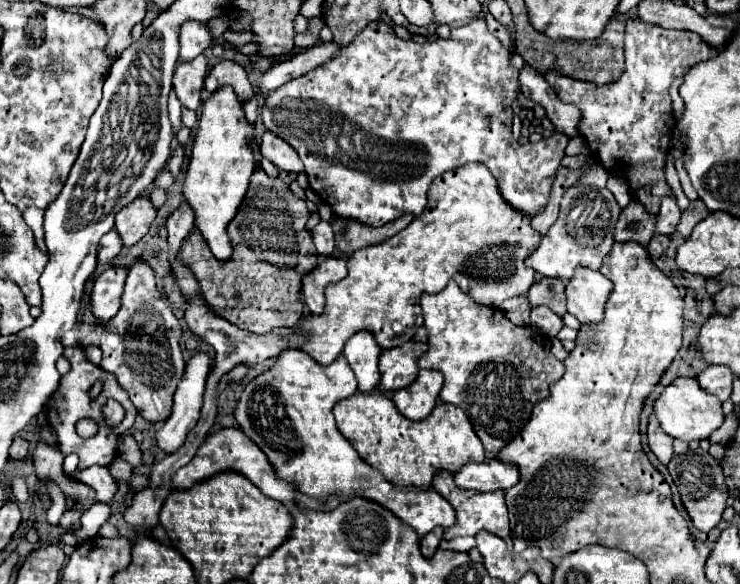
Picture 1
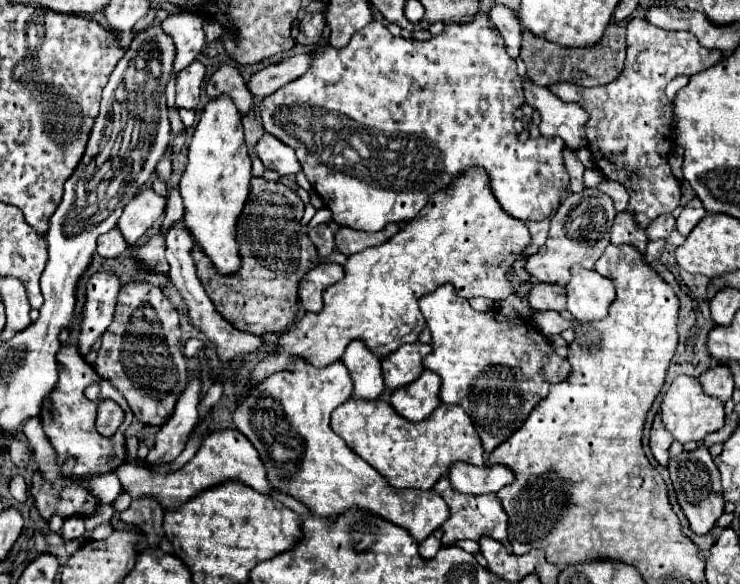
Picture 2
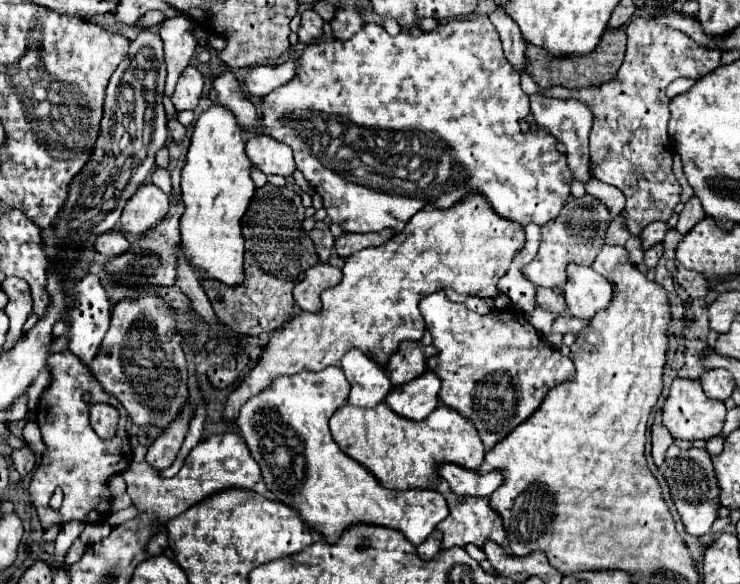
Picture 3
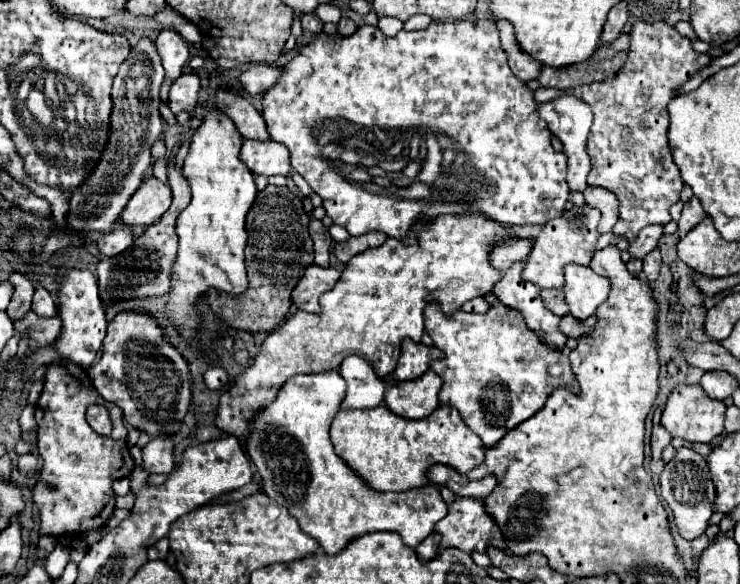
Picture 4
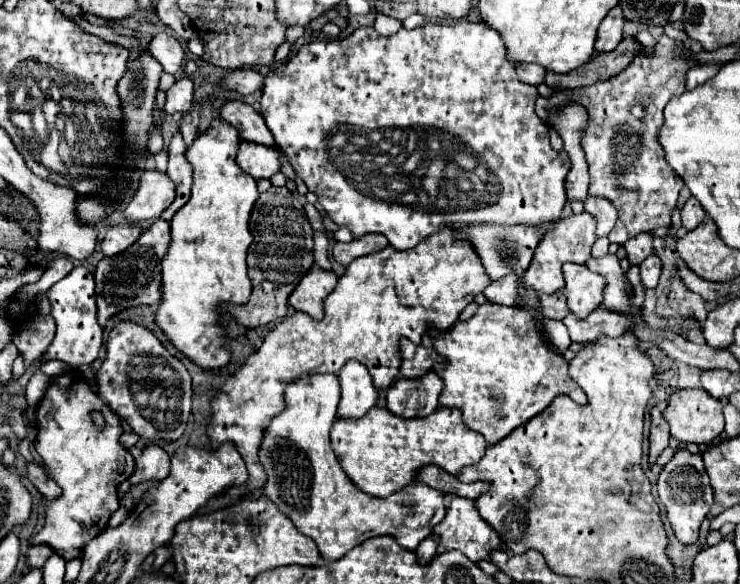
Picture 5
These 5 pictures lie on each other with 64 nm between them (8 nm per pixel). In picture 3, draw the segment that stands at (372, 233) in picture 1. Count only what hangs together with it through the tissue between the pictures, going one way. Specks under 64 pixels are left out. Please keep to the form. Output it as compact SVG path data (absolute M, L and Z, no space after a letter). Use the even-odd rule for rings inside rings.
M382 230L376 234L350 234L346 232L336 240L336 252L340 258L348 258L350 254L370 248L370 246L382 246L394 232L392 230Z

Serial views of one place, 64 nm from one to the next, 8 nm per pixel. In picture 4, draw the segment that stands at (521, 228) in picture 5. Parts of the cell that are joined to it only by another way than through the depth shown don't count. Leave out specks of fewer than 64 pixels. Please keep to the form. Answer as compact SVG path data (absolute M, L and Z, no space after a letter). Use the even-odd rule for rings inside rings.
M512 238L512 240L496 242L492 246L492 254L488 256L488 260L490 260L492 268L508 270L512 264L526 260L532 246L534 246L534 240L530 240L530 238Z

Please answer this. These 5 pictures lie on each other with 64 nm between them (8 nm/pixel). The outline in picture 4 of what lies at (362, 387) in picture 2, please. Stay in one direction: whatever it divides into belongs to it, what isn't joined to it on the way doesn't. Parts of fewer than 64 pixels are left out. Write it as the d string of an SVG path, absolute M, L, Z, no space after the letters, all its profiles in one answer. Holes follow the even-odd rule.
M348 356L340 366L346 380L346 396L342 410L368 410L384 400L386 382L380 380L362 356Z

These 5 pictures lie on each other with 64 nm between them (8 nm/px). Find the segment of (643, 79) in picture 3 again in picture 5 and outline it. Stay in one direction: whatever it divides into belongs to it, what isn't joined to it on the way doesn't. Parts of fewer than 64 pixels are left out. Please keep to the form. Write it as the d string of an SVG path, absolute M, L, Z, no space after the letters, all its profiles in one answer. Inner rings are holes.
M662 34L658 44L654 46L654 54L652 56L636 56L624 74L614 76L604 82L598 82L598 84L592 84L592 86L586 86L586 88L576 88L572 92L554 92L550 98L540 96L536 100L536 114L548 126L550 126L550 122L548 122L550 108L560 108L560 106L566 106L568 102L576 102L586 108L588 124L582 134L582 150L584 150L586 162L590 166L590 196L606 198L618 210L618 222L612 228L612 232L608 234L610 242L624 244L642 232L650 232L658 226L670 226L672 210L676 208L678 192L684 186L684 182L680 180L680 176L672 174L672 168L668 168L668 164L664 160L664 150L658 146L658 140L656 140L656 130L660 130L660 124L664 124L662 110L664 110L666 102L672 96L680 96L686 90L684 74L688 68L696 66L696 64L692 64L692 60L686 60L680 54L682 54L682 44L670 40L666 34ZM636 102L642 104L644 112L646 112L646 116L640 120L630 114L630 108Z

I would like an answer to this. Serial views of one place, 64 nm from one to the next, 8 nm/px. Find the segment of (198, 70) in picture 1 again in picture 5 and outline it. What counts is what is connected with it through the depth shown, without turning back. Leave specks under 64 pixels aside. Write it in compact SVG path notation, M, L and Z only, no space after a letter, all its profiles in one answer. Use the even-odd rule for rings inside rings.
M180 78L178 82L174 82L174 86L166 92L166 104L164 104L164 112L166 114L174 114L174 112L190 112L194 104L194 84L188 78Z

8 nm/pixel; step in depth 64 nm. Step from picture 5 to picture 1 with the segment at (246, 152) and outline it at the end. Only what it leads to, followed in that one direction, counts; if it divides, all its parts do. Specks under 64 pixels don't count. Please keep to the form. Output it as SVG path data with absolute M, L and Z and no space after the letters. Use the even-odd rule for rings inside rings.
M266 132L262 136L260 152L280 172L290 172L290 174L302 172L302 160L296 156L296 150L288 142L284 142L282 138L276 138L272 132Z

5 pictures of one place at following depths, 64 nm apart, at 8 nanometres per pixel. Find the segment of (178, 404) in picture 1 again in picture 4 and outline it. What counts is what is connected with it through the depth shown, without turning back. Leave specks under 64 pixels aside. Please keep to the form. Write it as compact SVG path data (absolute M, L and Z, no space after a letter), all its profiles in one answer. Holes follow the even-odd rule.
M154 438L142 448L142 470L150 474L170 474L174 468L174 444L172 438Z

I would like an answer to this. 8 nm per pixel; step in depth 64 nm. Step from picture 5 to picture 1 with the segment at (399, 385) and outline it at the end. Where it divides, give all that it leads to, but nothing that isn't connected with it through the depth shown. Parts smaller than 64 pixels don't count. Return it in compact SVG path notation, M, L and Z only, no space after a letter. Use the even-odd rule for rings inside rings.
M420 370L418 378L410 386L394 392L392 402L396 404L398 412L408 420L424 420L434 410L440 388L442 388L440 372Z

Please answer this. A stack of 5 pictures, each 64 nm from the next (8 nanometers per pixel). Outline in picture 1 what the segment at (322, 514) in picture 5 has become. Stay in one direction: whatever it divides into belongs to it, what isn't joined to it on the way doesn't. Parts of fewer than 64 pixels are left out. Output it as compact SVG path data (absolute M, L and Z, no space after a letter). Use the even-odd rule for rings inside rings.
M288 348L278 356L278 360L270 370L262 372L254 382L250 382L244 388L238 400L238 406L234 410L234 418L242 428L242 432L266 454L268 462L274 468L276 478L294 484L302 494L316 498L318 502L326 502L332 494L340 496L340 502L346 502L352 498L372 500L384 506L386 510L390 510L404 524L412 526L420 538L432 532L436 526L448 528L448 524L452 524L454 520L454 512L452 512L452 506L436 490L432 488L418 490L418 488L400 488L400 486L394 488L390 482L386 482L386 478L380 472L368 466L348 444L348 440L344 440L344 436L334 428L336 422L332 416L332 408L336 406L336 402L352 396L356 390L358 390L358 384L356 384L354 372L348 368L348 362L344 360L344 356L338 356L328 366L320 366L306 352Z

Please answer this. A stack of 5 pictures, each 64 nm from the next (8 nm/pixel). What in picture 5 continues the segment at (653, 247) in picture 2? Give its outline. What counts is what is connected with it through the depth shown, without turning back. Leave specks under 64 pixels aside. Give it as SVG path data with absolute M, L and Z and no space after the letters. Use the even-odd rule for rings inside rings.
M656 254L648 256L642 264L640 264L640 276L642 276L642 284L644 288L656 288L658 284L658 276L660 276L660 270L662 270L662 262Z

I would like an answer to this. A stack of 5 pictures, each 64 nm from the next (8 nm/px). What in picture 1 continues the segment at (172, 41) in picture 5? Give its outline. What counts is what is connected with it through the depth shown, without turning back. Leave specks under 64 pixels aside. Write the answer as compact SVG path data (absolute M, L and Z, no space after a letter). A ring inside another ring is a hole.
M186 20L180 26L180 58L178 62L190 62L212 44L212 34L204 22ZM170 92L170 98L168 98L168 112L170 112L170 120L172 120L172 124L174 124L174 132L176 132L176 130L180 128L180 124L182 124L182 120L180 120L180 108L182 108L182 104L178 102L176 94Z

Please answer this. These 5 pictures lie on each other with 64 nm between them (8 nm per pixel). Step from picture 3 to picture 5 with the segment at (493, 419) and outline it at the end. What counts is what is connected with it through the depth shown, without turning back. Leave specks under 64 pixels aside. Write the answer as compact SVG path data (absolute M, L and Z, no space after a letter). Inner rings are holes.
M480 306L478 312L468 322L456 322L450 332L430 330L434 336L434 350L444 356L446 364L436 364L436 374L444 380L444 390L440 394L440 406L462 410L464 424L480 432L488 444L496 444L506 438L514 428L526 424L530 418L538 416L556 396L566 394L578 404L586 404L586 394L568 376L568 362L558 354L540 334L534 324L534 316L526 310L514 306Z

